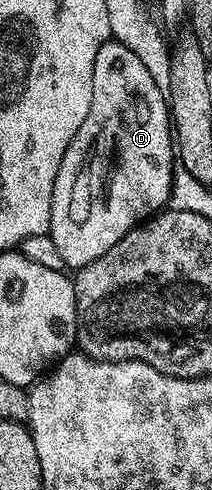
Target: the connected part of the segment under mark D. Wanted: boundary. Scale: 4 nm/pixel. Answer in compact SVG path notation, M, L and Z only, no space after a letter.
M113 39L105 40L103 47L98 51L98 59L94 59L94 83L92 84L92 98L90 99L90 111L86 111L86 119L82 119L82 127L78 127L78 135L66 147L66 155L62 155L62 163L58 167L58 175L54 179L54 195L50 203L50 227L47 234L52 238L54 247L58 247L58 255L62 255L65 266L69 270L79 271L98 255L106 255L118 239L122 239L131 229L161 212L169 204L172 196L172 178L174 176L174 134L172 132L172 119L168 112L166 98L158 91L157 84L145 68L145 64L138 59L138 55L130 51L122 42Z

